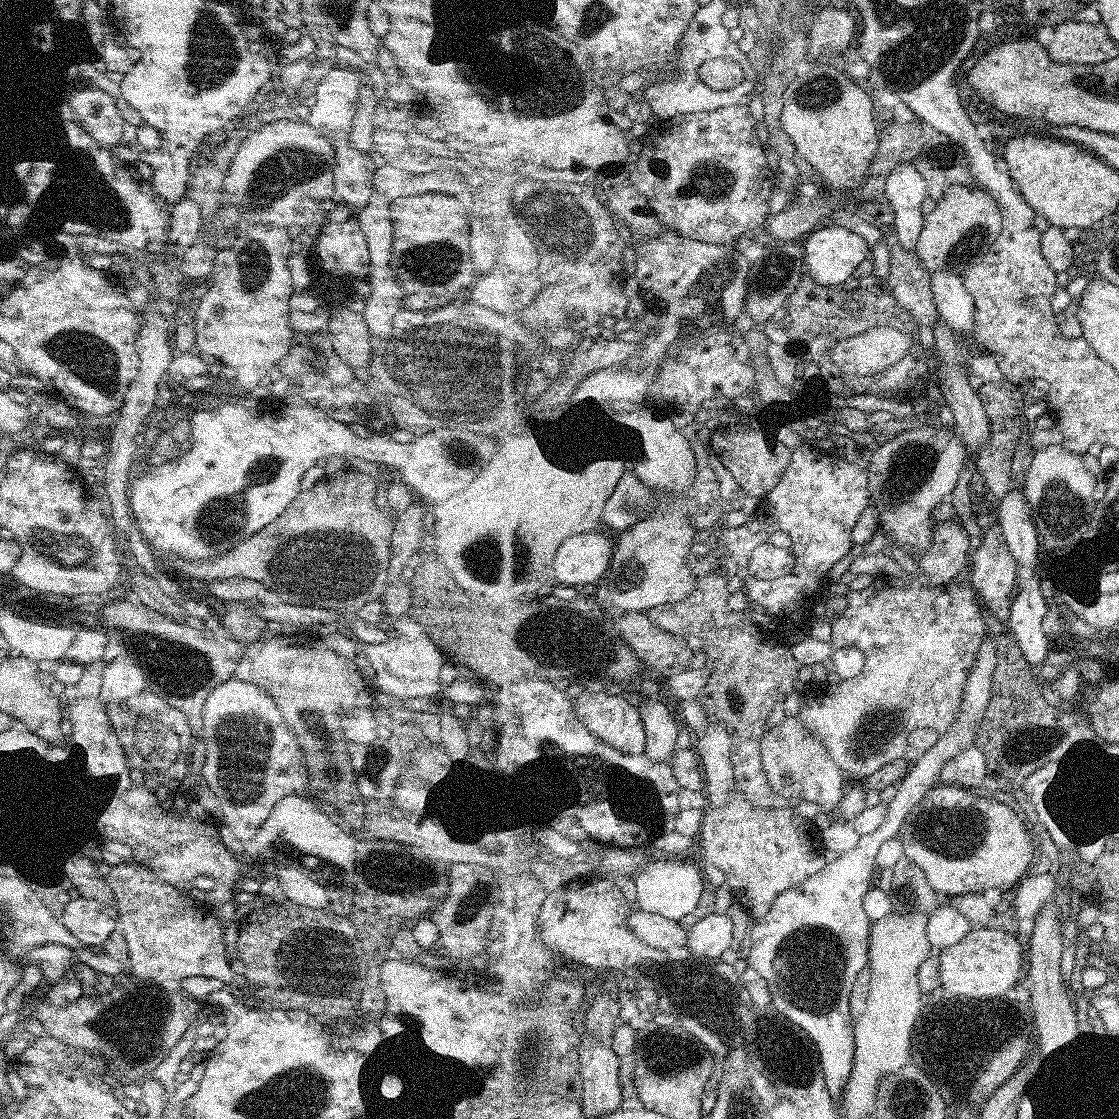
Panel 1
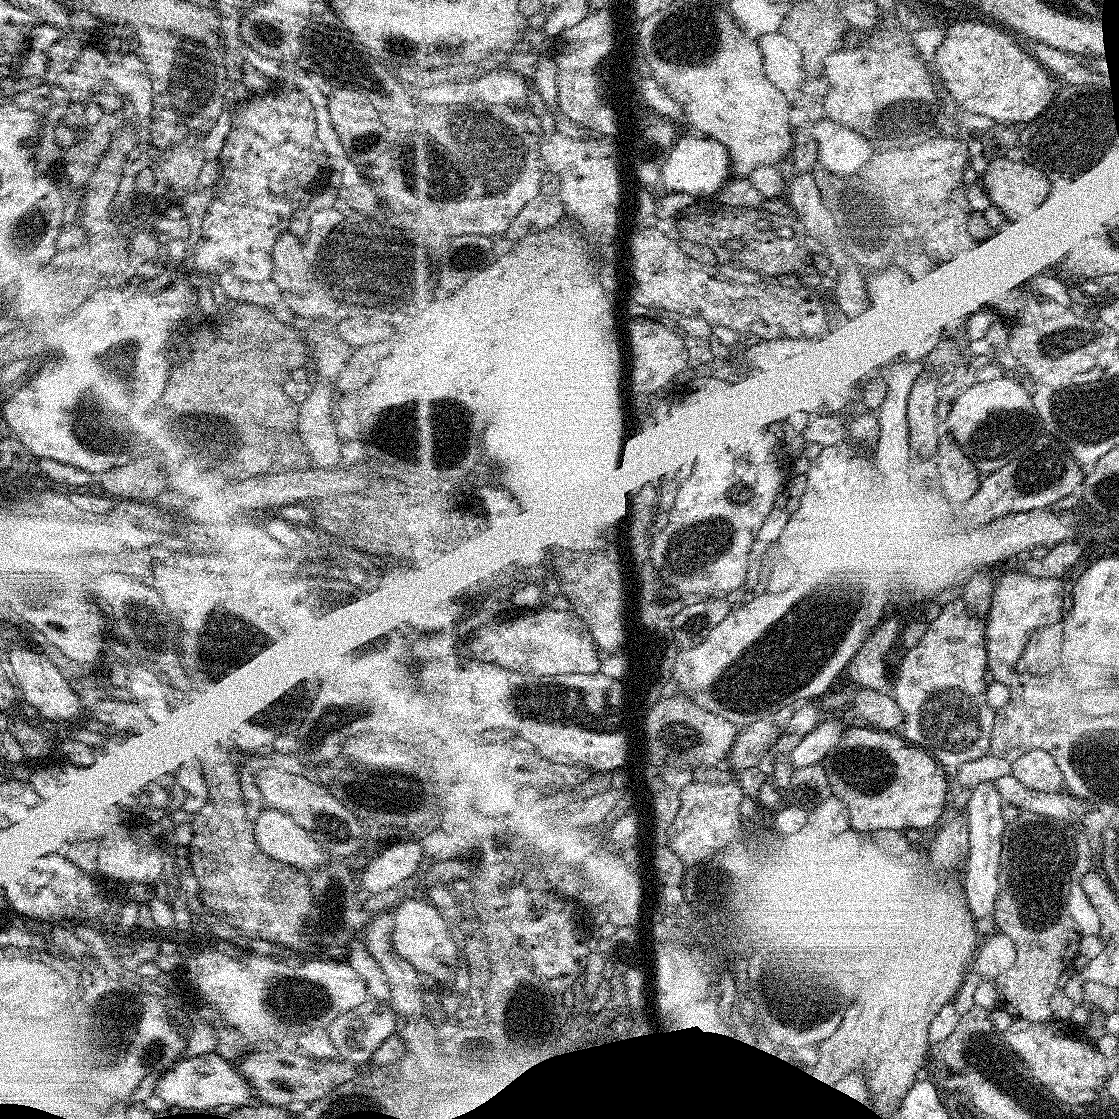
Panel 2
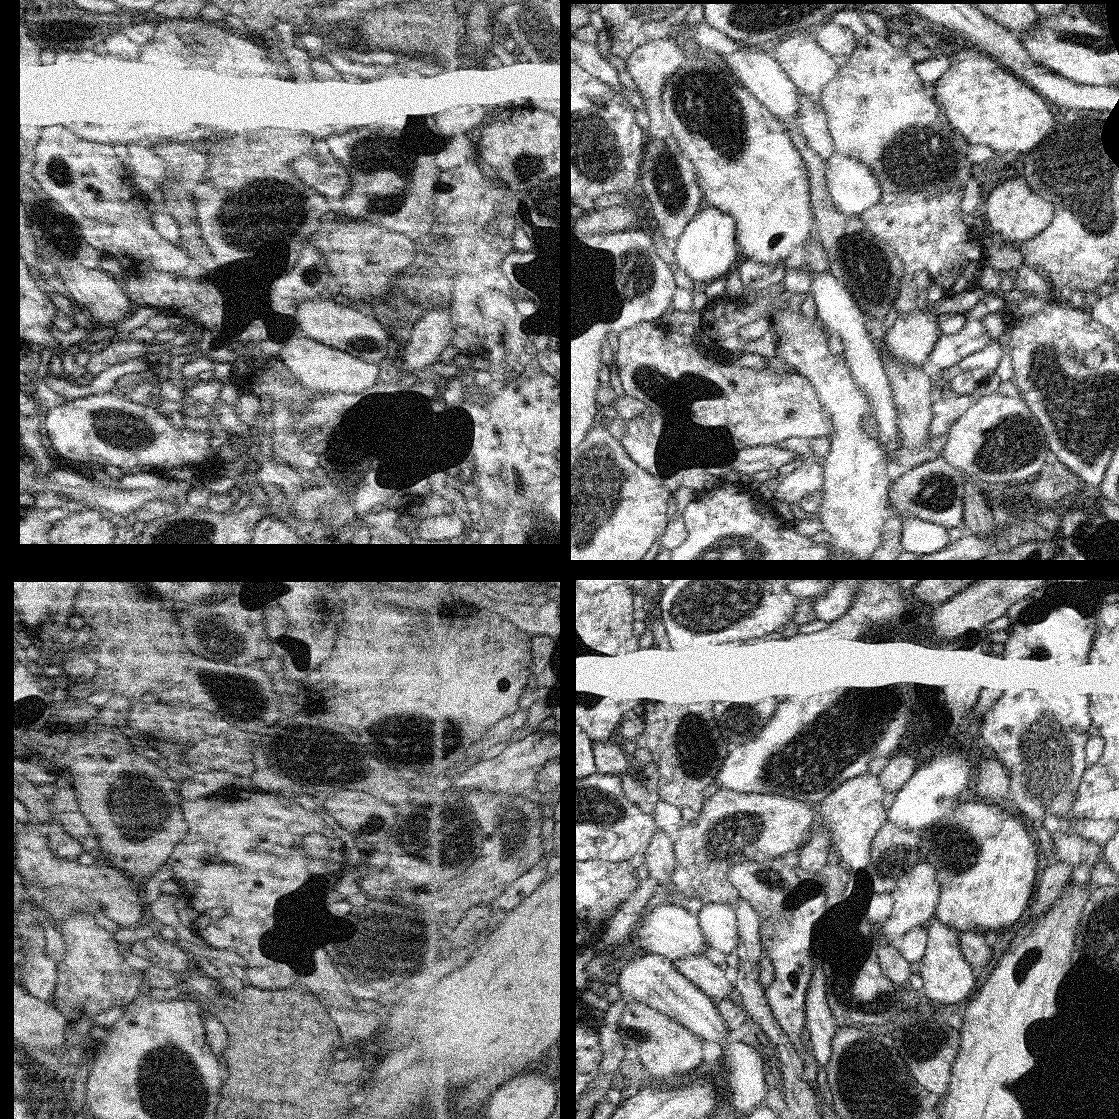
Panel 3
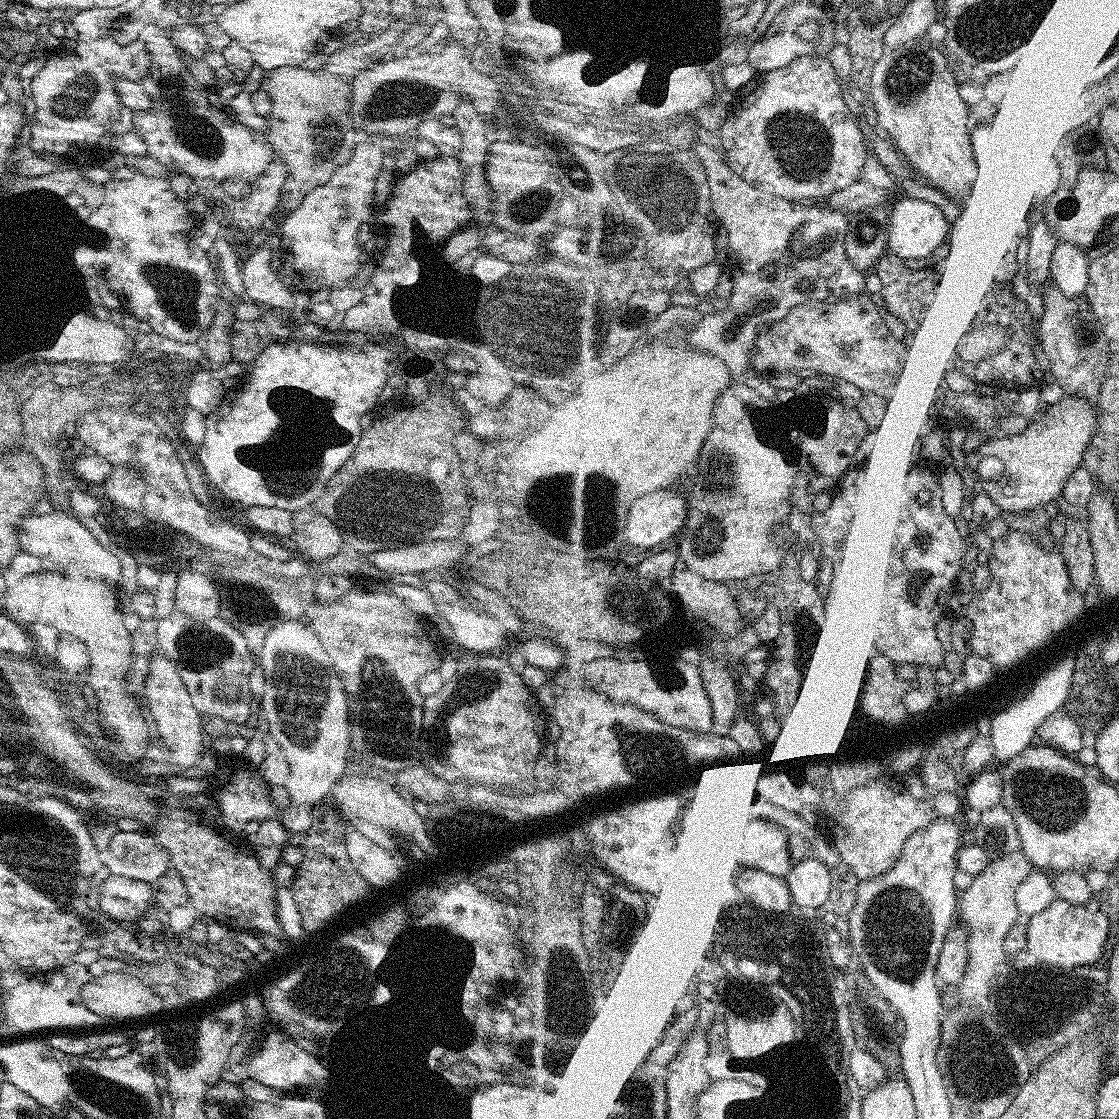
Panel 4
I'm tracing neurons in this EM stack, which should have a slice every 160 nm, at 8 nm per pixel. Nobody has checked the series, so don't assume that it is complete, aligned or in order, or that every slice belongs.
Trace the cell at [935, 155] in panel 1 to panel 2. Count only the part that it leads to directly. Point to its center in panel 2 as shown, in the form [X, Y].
[822, 33]

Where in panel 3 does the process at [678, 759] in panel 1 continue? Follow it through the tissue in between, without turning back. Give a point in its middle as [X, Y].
[610, 760]

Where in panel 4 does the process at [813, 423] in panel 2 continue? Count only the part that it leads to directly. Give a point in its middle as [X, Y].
[1038, 524]

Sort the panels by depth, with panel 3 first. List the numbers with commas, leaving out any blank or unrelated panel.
3, 2, 4, 1

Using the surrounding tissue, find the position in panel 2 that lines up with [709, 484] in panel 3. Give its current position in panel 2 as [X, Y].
[696, 380]

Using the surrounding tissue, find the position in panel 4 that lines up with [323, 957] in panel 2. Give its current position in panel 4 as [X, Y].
[379, 930]

